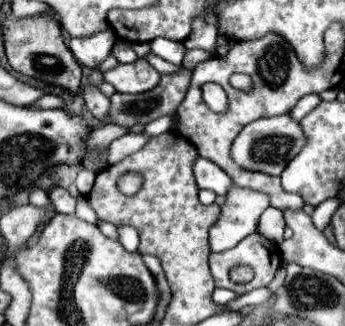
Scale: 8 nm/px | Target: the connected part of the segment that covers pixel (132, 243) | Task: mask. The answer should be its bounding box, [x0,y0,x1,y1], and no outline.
[119,226,139,252]

